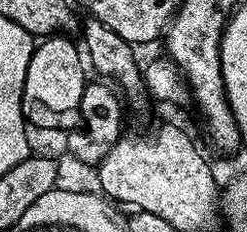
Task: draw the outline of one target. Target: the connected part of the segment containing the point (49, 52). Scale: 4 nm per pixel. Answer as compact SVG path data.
M66 35L43 38L31 55L21 101L25 120L29 124L50 127L54 124L51 113L64 115L72 112L73 114L79 108L88 77L84 75L85 66L81 50L70 40L72 39Z

